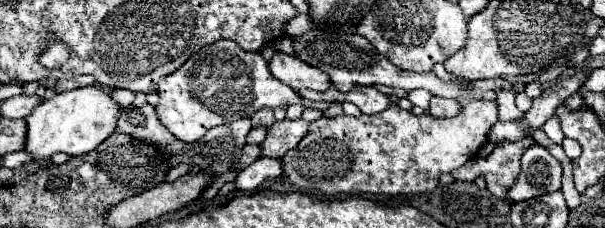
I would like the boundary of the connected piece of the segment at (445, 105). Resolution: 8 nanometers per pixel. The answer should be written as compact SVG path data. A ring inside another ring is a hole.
M434 96L430 100L430 114L432 116L438 116L438 118L454 118L462 112L462 104L456 102L456 100L448 100L448 98L440 98L440 96Z

